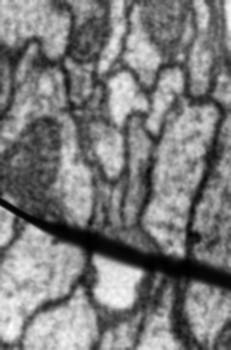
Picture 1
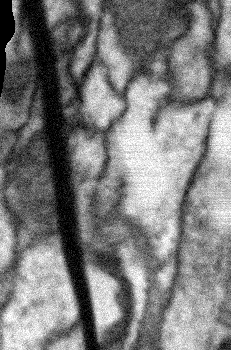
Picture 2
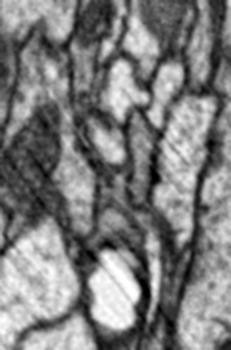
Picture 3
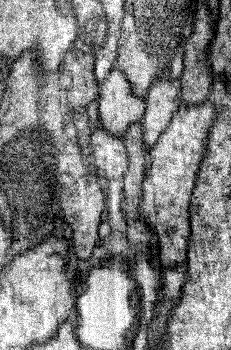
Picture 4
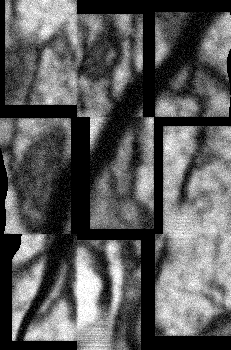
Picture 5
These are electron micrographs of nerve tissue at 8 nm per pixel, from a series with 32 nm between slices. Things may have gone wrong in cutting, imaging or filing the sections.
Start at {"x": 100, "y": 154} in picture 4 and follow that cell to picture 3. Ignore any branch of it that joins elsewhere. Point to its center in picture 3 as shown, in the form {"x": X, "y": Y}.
{"x": 108, "y": 139}

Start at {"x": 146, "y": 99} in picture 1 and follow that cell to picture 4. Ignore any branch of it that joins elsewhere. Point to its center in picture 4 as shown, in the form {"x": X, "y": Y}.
{"x": 119, "y": 106}

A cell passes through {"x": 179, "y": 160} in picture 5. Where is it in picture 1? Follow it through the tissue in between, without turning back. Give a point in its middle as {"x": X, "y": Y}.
{"x": 180, "y": 159}

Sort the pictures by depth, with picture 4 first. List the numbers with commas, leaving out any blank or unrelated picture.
4, 2, 5, 3, 1

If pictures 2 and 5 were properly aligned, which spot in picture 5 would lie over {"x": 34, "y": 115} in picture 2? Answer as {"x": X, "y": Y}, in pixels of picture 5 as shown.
{"x": 19, "y": 135}

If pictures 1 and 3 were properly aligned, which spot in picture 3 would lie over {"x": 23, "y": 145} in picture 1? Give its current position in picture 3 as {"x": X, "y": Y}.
{"x": 32, "y": 129}

